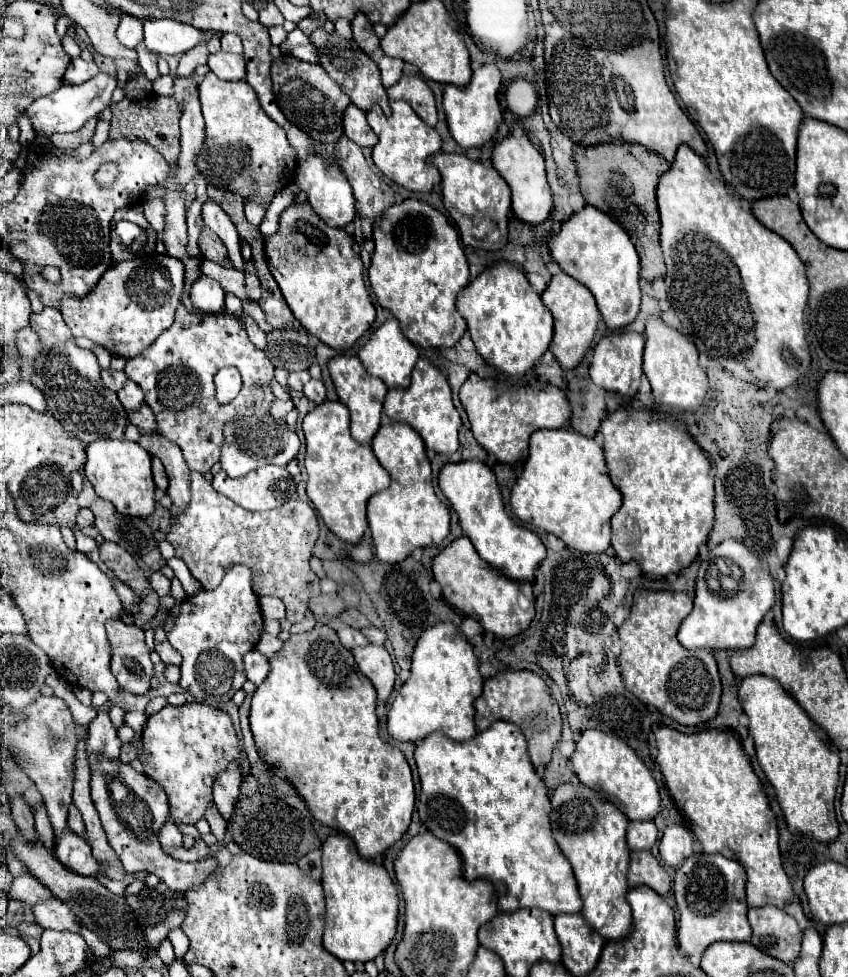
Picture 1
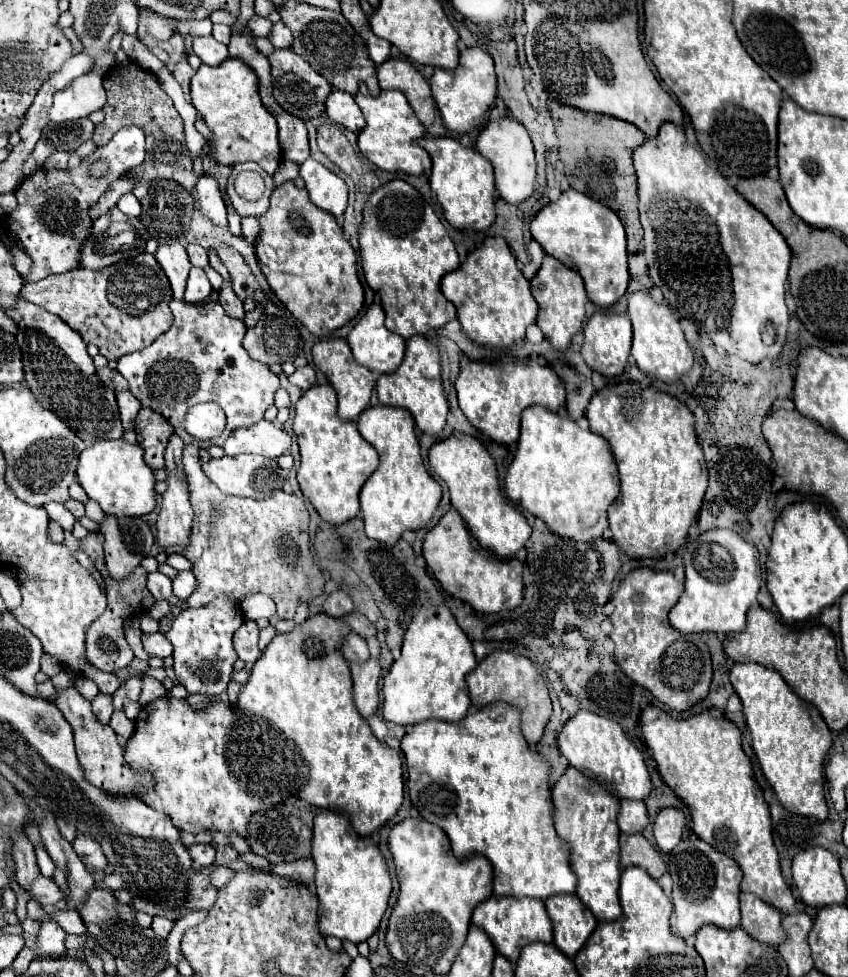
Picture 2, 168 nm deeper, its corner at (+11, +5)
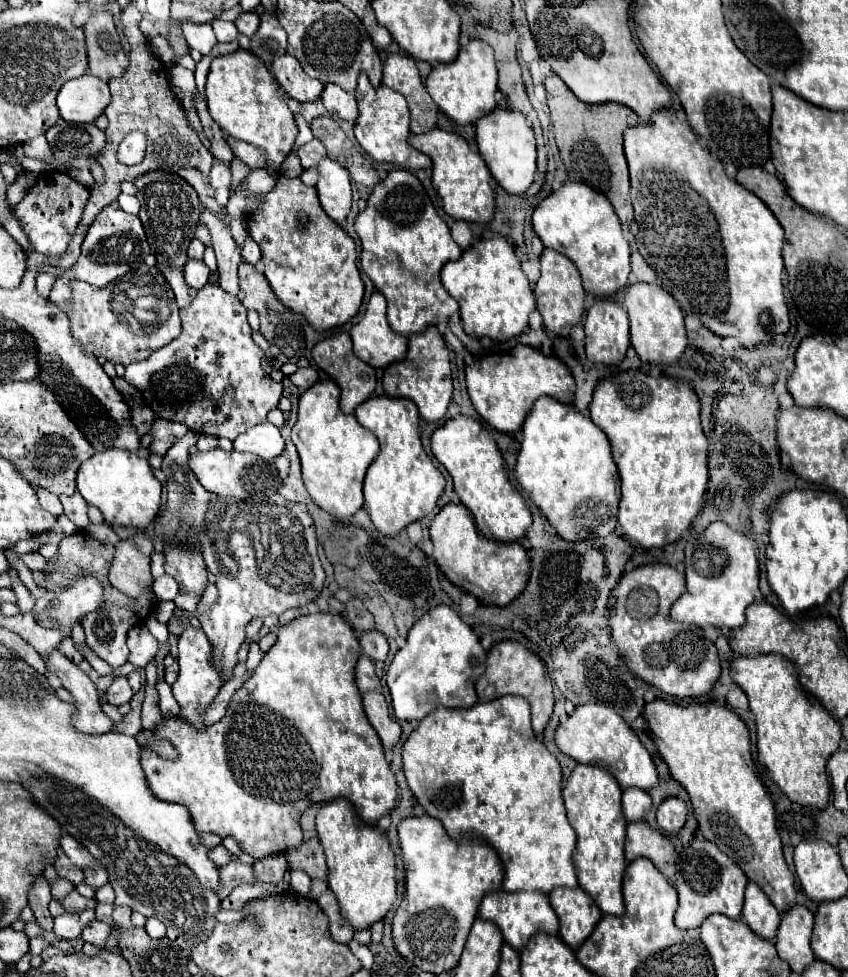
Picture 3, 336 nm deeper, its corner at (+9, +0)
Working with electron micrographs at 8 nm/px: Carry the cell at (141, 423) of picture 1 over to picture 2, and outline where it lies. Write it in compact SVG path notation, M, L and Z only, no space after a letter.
M142 407L136 417L137 443L145 451L145 463L157 471L165 467L163 451L165 441L173 433L173 427L155 411Z

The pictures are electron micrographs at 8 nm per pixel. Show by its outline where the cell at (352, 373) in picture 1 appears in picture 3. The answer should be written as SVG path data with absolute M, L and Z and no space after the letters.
M339 332L335 334L333 338L323 338L315 348L313 348L313 360L317 362L317 366L321 370L325 370L335 382L337 386L341 388L341 410L345 414L353 414L355 408L359 404L363 404L371 394L373 394L373 388L375 388L375 368L371 368L367 362L359 360L353 352L353 342L351 342L351 336L349 332Z

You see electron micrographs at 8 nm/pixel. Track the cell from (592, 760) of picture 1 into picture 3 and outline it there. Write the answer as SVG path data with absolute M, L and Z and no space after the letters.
M587 702L581 704L573 710L573 714L567 718L567 722L559 724L555 732L555 742L559 750L573 760L581 764L599 764L607 770L613 772L621 788L641 788L641 790L651 790L657 784L657 768L647 752L647 748L639 742L637 734L627 726L619 714L599 702Z

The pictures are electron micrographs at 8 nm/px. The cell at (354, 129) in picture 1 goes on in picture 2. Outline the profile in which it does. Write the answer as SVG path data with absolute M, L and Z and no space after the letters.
M333 91L327 97L325 103L325 111L327 115L341 127L353 131L353 133L361 133L365 127L365 117L361 113L361 109L357 107L357 103L353 101L353 97L345 91Z

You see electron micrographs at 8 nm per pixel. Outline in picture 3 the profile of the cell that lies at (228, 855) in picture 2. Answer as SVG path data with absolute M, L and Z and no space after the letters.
M233 858L227 866L221 868L221 892L219 896L225 898L229 896L229 892L241 884L253 884L257 878L253 874L253 866L245 864L237 858Z

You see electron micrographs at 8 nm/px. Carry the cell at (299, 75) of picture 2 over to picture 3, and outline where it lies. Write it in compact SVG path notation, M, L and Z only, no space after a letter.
M283 54L283 56L275 58L271 64L271 70L287 96L295 98L297 102L319 100L319 96L323 92L323 84L319 80L309 78L303 72L303 68L295 56Z

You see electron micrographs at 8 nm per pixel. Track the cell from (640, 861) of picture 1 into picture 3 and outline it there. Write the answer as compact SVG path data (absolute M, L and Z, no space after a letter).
M645 820L629 822L627 826L627 842L625 842L625 858L631 862L633 858L647 856L659 868L661 874L673 878L677 852L673 840L659 830L651 828Z

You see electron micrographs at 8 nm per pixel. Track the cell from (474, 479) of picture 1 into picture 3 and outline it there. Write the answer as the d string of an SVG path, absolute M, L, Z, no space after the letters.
M471 416L449 418L431 436L431 450L435 458L447 468L453 478L459 500L471 510L477 528L483 536L493 540L521 540L531 526L531 512L525 498L509 482L503 456L491 432Z

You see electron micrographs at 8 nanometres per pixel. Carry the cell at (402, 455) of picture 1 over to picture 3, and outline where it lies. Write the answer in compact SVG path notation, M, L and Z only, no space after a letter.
M371 396L355 410L361 426L371 430L381 444L381 450L371 462L365 476L365 508L381 534L395 536L407 524L429 516L445 488L445 476L425 454L419 438L419 412L407 398Z

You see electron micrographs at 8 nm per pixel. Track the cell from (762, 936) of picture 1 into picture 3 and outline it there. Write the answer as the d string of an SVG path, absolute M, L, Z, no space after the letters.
M749 882L745 890L745 904L743 904L743 914L741 920L759 936L773 940L777 934L779 926L779 912L771 904L771 900L765 896L765 892L755 884Z

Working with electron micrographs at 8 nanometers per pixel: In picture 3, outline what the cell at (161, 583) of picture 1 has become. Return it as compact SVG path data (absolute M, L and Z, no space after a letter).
M163 574L159 578L155 578L153 582L153 592L161 598L161 600L173 600L179 594L179 586L175 582L175 578L171 578L169 574Z

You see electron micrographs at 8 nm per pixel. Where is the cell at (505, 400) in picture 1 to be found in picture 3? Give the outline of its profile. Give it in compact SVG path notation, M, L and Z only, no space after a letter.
M517 344L505 354L491 354L467 366L467 392L481 418L499 432L517 432L523 426L533 402L539 396L553 396L561 402L573 402L575 380L569 368L555 356L545 356L541 350Z

